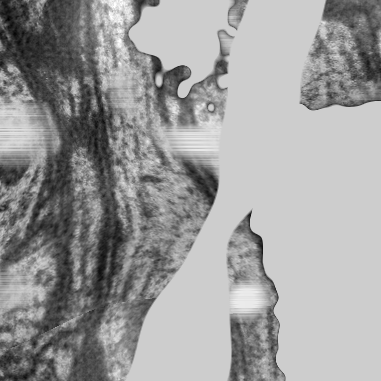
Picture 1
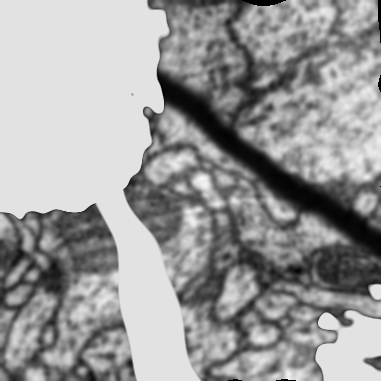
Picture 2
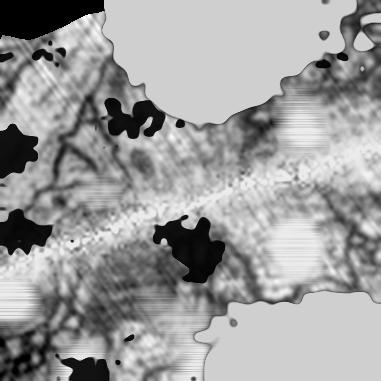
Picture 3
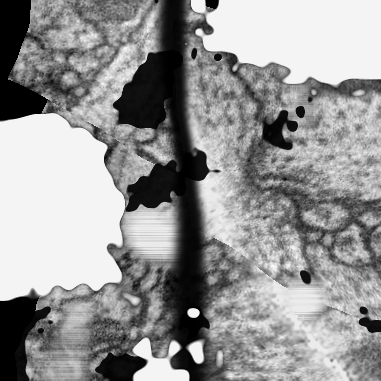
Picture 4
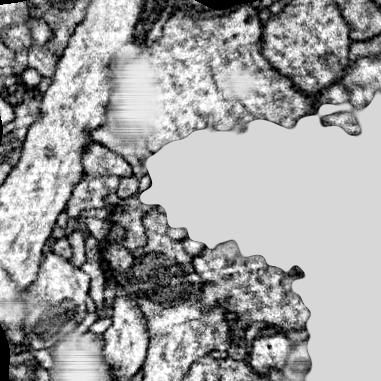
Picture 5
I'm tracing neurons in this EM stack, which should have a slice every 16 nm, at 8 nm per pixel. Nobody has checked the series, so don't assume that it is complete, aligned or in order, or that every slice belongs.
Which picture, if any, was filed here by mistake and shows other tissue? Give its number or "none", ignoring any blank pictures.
1

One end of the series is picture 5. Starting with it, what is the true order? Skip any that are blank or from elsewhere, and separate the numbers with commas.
5, 4, 3, 2

